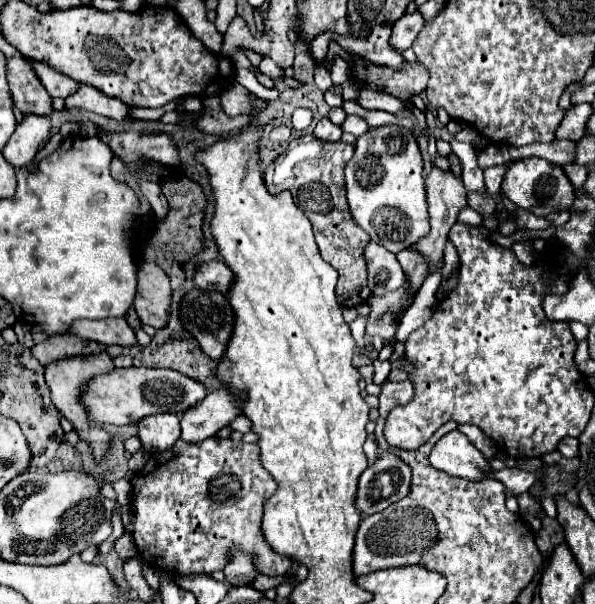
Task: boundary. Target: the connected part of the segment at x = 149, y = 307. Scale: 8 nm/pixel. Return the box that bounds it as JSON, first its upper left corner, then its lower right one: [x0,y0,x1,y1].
[134,262,170,330]

